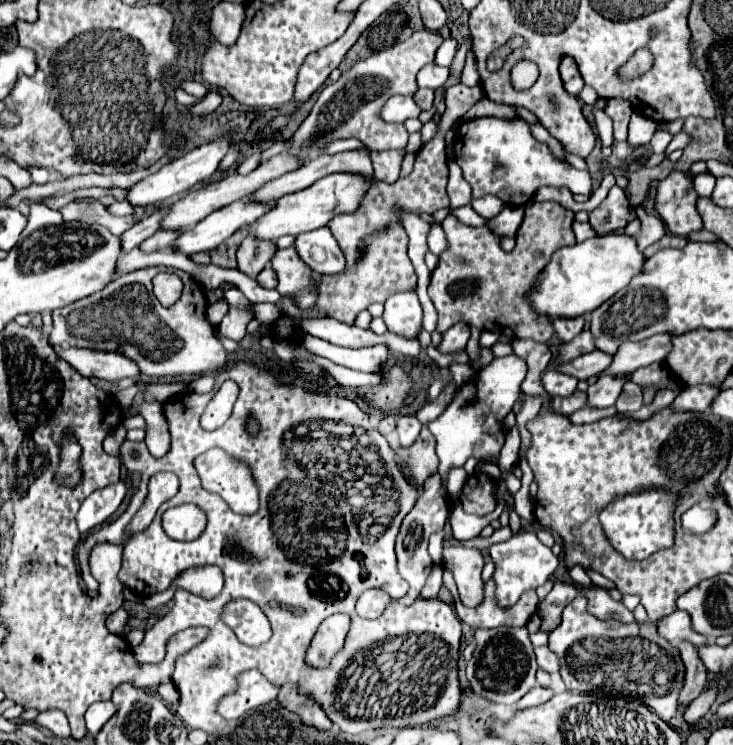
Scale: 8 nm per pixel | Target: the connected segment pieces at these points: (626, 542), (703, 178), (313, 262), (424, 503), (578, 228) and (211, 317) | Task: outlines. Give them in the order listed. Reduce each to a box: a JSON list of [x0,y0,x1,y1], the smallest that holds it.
[[600,489,674,559],[694,173,716,197],[294,227,344,275],[396,475,450,605],[574,221,596,243],[208,299,228,325]]

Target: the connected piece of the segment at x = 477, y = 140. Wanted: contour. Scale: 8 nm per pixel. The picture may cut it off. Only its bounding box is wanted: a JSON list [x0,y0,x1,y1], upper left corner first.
[454,117,592,207]

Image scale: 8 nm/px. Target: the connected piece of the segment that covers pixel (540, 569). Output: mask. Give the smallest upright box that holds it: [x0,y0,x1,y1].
[490,531,560,607]

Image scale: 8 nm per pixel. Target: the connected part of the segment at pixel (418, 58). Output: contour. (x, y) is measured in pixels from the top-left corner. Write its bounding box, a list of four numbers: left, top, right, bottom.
[290,29,442,159]

